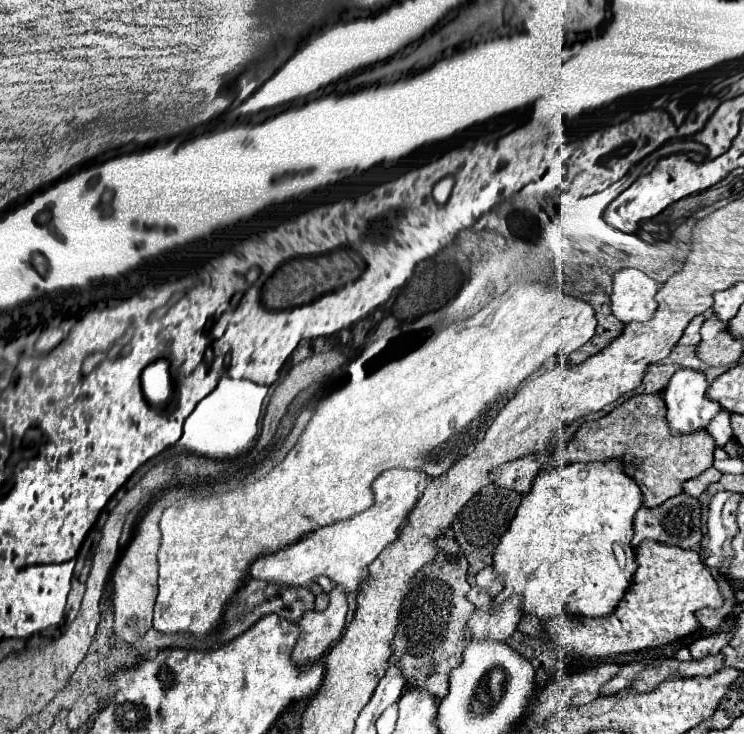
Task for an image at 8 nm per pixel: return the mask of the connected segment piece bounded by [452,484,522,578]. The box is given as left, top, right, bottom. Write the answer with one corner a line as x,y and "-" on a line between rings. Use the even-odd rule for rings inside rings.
486,486
478,492
478,496
474,496
466,508
458,514
458,518
454,520
452,524
452,530
456,534
456,542
458,546
462,548
462,552
466,554
468,558
468,576
472,578
476,572
480,572
482,568
490,566
492,564
492,556
494,556
494,548
498,546
500,538
504,536
504,532
510,528
512,520
514,520
514,514
516,514
516,508
520,506
522,502
522,494
514,492
514,490
508,490
508,488
502,488
502,486

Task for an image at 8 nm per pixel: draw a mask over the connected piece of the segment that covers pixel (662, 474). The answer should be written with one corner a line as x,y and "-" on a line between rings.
636,394
608,416
596,422
584,422
576,436
564,446
566,460
602,462
608,458
624,458
630,476
638,482
644,494
644,506
658,506
666,498
682,492
682,482
696,478
714,462
714,438
706,428
692,434
672,434
666,420
666,402
660,394

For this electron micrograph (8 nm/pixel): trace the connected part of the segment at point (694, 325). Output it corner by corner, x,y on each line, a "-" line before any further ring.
696,316
690,320
688,328
684,330
684,336
680,338
680,344
698,344
700,342
700,328
702,328
702,322
704,322
704,316

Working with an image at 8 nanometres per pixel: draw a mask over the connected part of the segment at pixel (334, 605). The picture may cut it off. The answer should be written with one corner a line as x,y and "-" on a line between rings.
334,586
330,594
330,606
324,612
306,612
298,620
302,630
298,644
292,652
296,664
306,664
320,658
332,642
342,636
346,626
346,612
348,612
348,592
344,588

